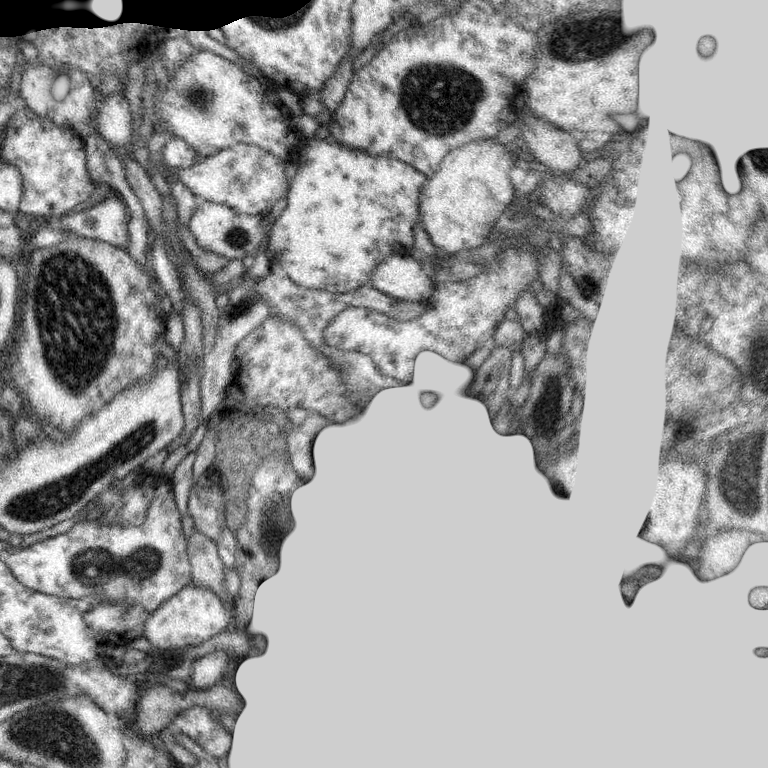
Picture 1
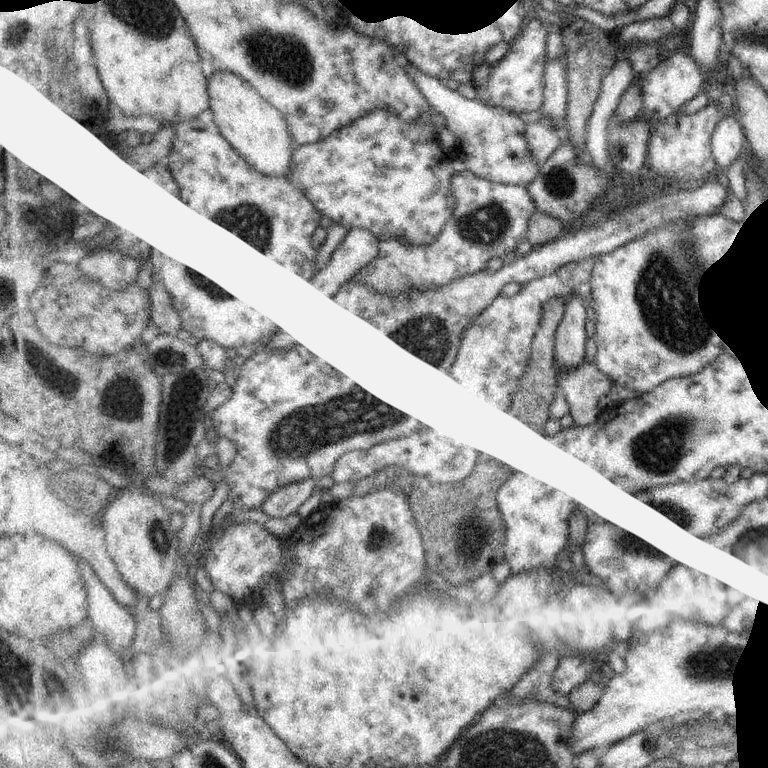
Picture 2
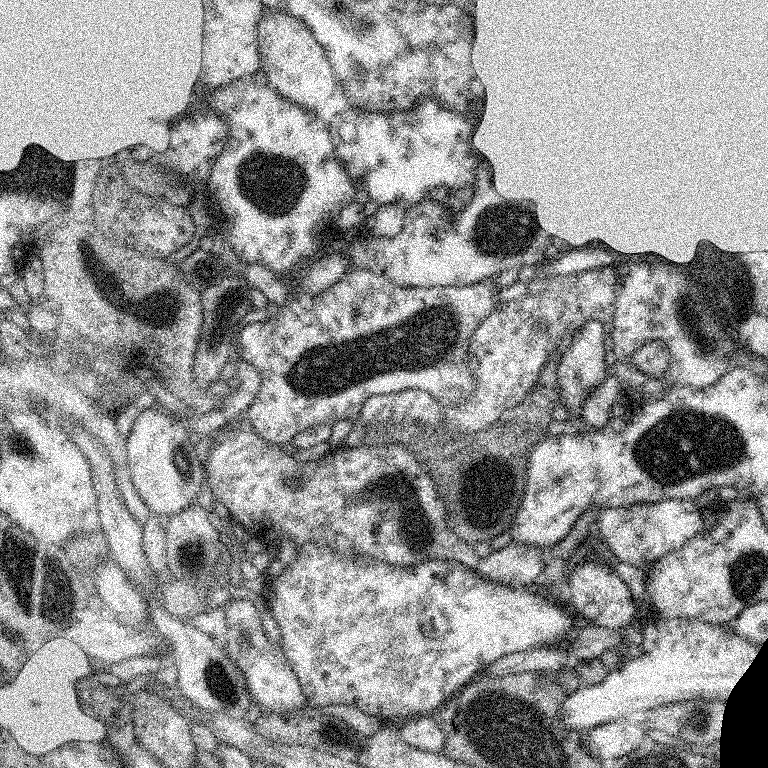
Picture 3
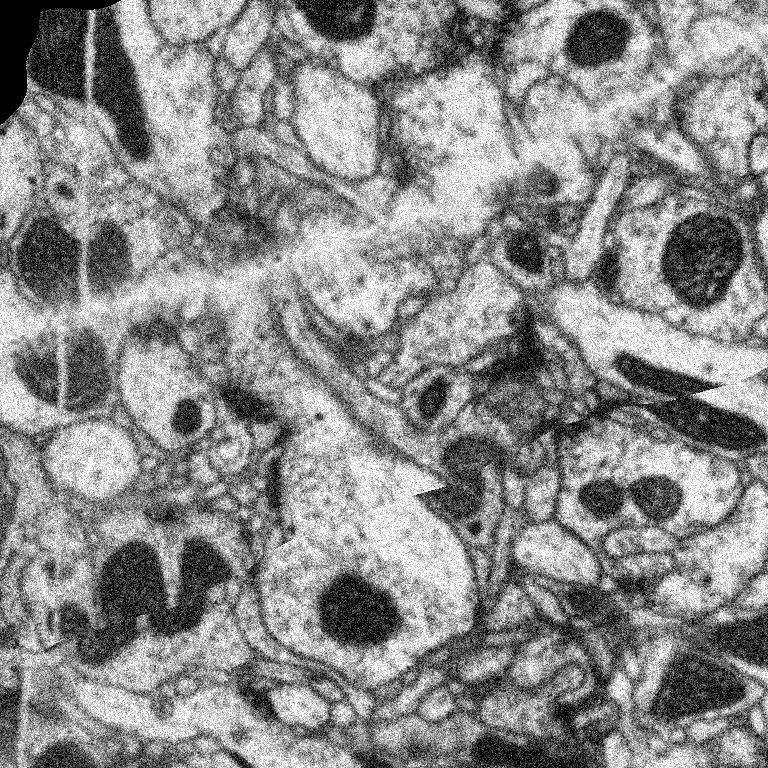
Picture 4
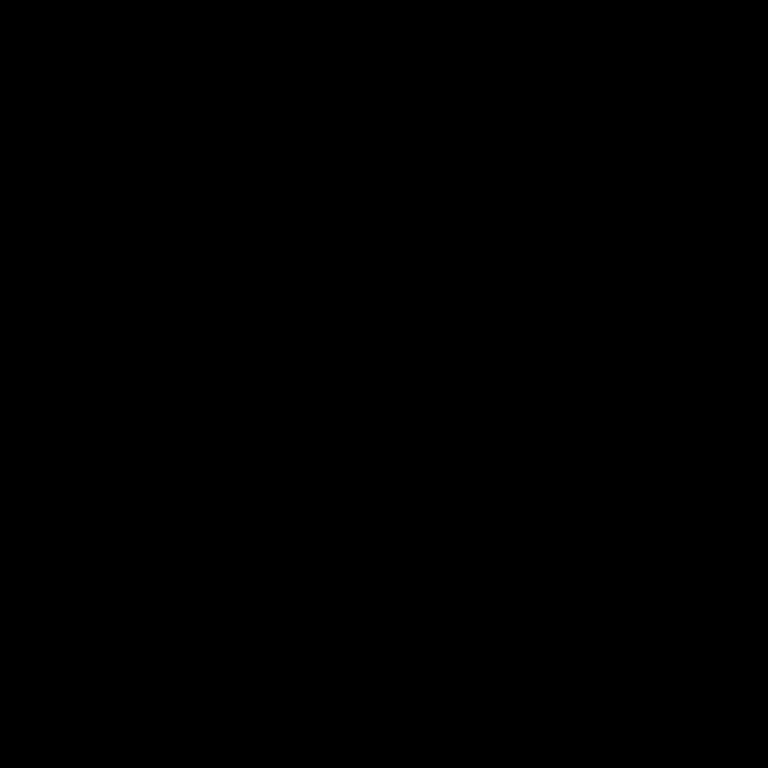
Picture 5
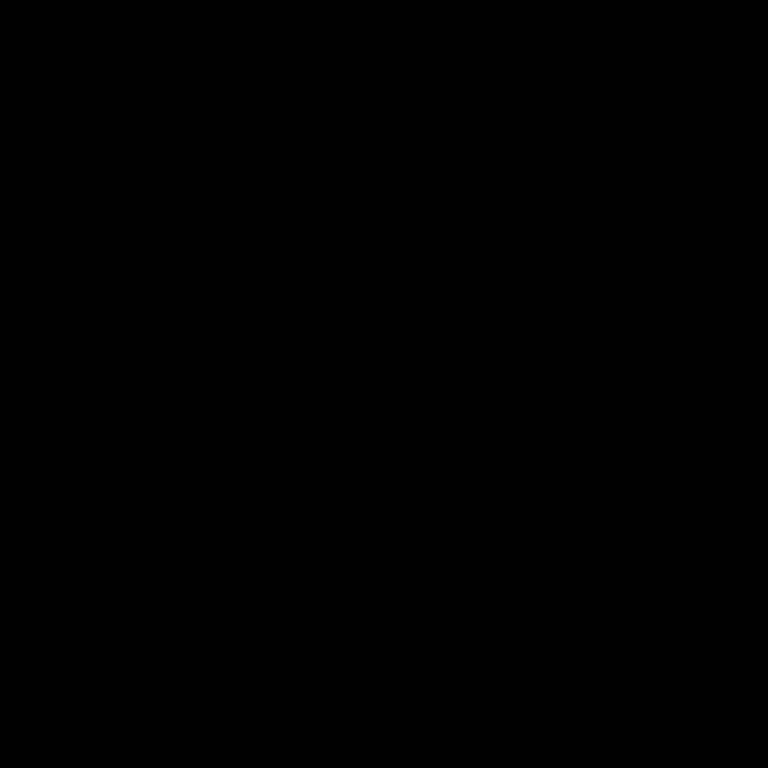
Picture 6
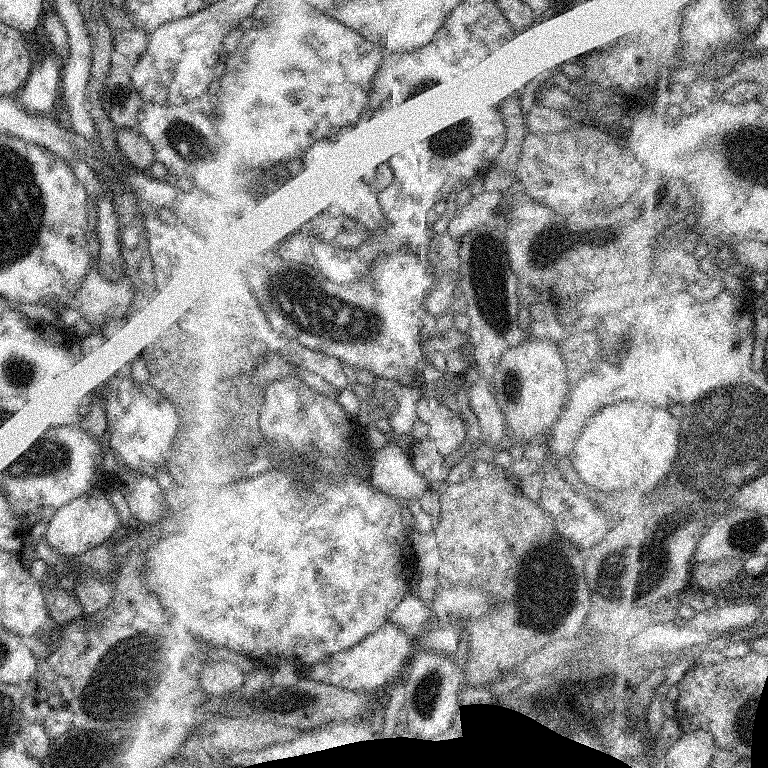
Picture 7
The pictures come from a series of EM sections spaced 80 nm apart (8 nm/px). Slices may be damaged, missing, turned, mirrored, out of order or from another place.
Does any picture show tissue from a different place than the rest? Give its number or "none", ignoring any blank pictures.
none

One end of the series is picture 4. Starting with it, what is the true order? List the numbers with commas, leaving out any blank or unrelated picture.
4, 1, 7, 2, 3

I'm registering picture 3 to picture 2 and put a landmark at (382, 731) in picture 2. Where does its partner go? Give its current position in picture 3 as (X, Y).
(392, 667)

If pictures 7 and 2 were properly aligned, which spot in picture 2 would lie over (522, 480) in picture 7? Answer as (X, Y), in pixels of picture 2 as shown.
(146, 614)

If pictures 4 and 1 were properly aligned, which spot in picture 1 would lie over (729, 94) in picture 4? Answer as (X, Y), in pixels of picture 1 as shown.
(37, 134)

